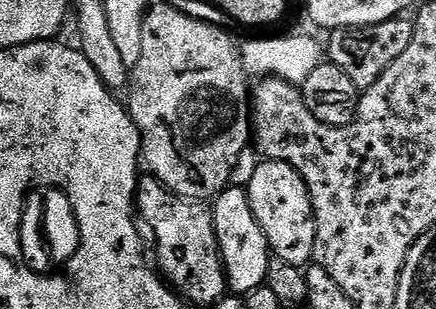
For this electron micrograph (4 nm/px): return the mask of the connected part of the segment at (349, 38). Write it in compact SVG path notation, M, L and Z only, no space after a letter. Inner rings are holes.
M397 16L382 24L351 26L331 31L327 35L328 42L326 38L327 61L342 68L342 72L346 72L346 76L354 80L357 90L368 90L379 80L382 72L386 72L386 68L390 68L390 64L394 64L394 60L398 60L402 52L406 52L410 40L414 40L414 25L406 19L407 17Z

